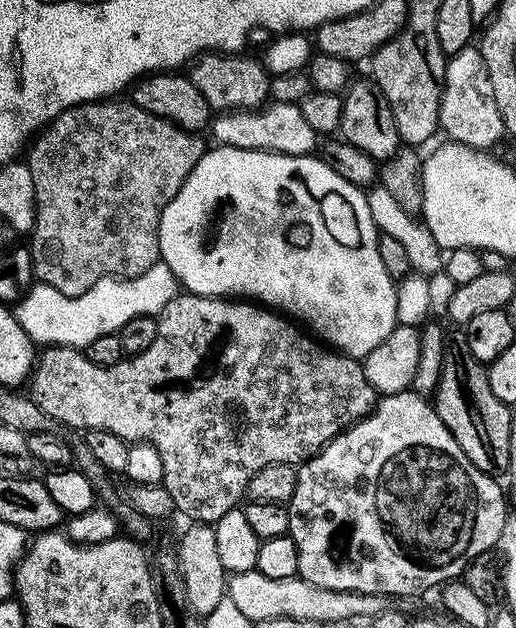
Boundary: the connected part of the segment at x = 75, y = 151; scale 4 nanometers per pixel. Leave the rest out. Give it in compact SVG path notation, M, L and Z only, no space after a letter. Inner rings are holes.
M104 100L102 102L82 102L79 106L74 106L69 108L65 112L58 114L52 122L47 123L42 130L39 131L37 137L30 143L29 153L26 155L25 164L29 168L29 172L33 176L33 188L35 189L35 227L31 229L29 235L29 249L31 252L31 273L40 282L44 282L47 285L52 285L53 288L57 288L58 292L63 292L65 296L77 297L81 296L82 293L90 288L91 285L97 283L97 280L101 280L103 277L122 276L125 278L136 277L137 275L145 272L151 265L155 262L160 261L159 257L159 221L163 215L163 210L171 201L173 196L177 196L177 192L185 184L185 180L189 176L189 172L193 172L193 168L201 160L201 156L205 153L205 145L198 133L182 130L180 126L174 126L169 120L165 120L161 116L153 116L153 112L148 110L142 110L141 107L135 105L134 102L130 100L124 100L124 102L119 102L123 100Z

